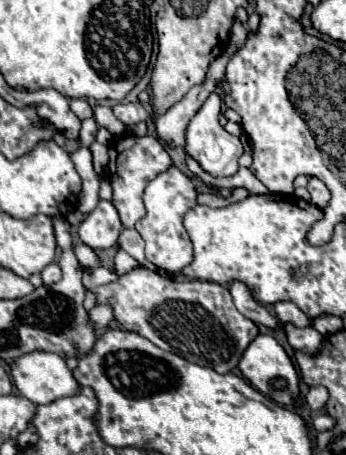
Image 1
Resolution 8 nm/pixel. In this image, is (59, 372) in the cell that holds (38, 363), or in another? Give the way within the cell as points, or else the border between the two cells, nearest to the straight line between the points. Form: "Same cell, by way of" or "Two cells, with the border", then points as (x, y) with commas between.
Same cell, by way of (47, 360)

